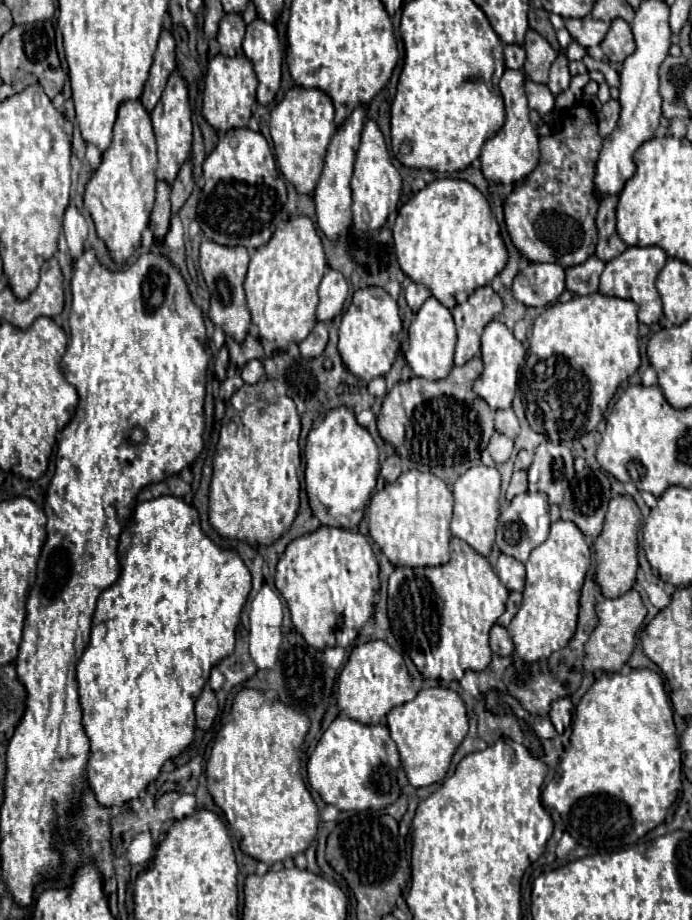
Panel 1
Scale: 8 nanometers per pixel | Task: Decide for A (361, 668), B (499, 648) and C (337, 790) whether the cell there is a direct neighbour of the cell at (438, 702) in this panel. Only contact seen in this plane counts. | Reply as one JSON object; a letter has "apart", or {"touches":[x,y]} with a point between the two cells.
{"A":{"touches":[400,704]},"B":"apart","C":{"touches":[394,742]}}

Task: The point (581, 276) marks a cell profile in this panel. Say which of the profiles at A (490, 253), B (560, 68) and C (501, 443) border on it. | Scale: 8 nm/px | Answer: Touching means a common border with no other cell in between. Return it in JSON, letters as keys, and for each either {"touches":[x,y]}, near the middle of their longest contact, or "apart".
{"A":"apart","B":"apart","C":"apart"}

